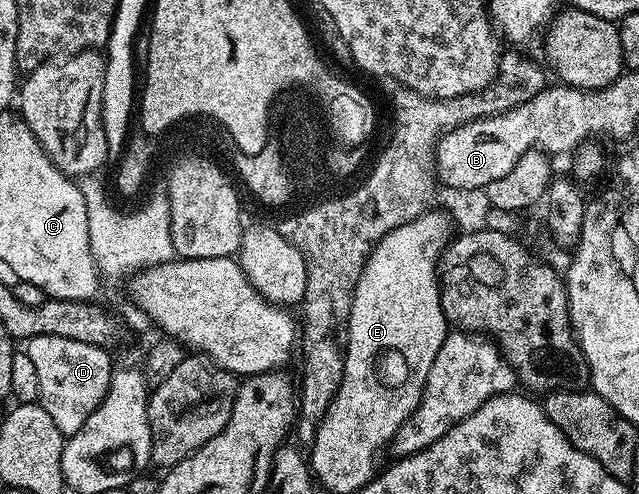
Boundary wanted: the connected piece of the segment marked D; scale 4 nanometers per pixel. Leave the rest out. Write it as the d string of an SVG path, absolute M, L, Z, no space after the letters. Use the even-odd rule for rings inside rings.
M38 336L26 341L25 350L29 354L29 359L33 361L33 367L37 370L37 383L41 385L41 394L38 403L53 418L57 430L63 432L64 437L77 434L81 426L85 426L85 418L101 406L101 402L107 397L113 363L111 364L111 352L106 348L98 348L89 342L77 342L73 338L57 338L56 336Z

